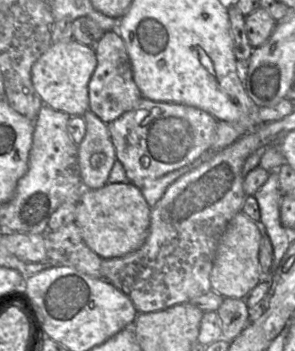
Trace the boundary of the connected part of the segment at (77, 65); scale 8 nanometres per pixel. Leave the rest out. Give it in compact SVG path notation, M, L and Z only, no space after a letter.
M76 40L52 43L31 69L31 80L43 104L71 116L83 116L89 111L88 84L96 68L94 47Z

